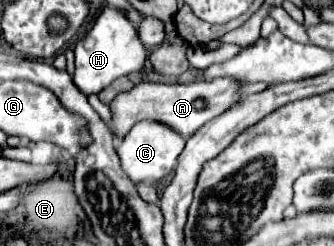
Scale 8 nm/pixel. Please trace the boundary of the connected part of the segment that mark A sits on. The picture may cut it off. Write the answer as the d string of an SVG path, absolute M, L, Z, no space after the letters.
M215 78L211 82L191 82L191 84L139 82L129 92L121 92L117 98L111 100L109 108L113 116L113 134L117 138L123 138L135 122L155 120L169 126L183 138L189 138L205 122L223 114L223 110L227 110L237 100L241 100L237 90L239 90L239 84L231 78Z

